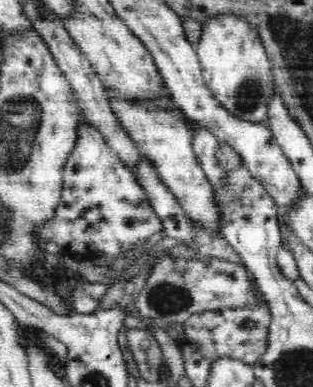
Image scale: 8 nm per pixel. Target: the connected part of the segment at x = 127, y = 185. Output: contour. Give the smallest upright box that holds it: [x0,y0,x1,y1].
[40,115,162,258]

